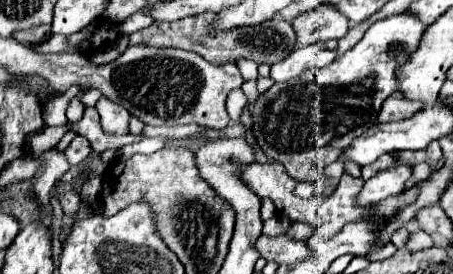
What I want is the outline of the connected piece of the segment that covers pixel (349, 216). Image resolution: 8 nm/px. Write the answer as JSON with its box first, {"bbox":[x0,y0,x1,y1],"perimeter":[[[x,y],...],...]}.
{"bbox":[238,162,374,238],"perimeter":[[[250,162],[250,164],[242,164],[240,170],[238,170],[242,182],[254,192],[258,194],[260,198],[270,198],[278,210],[278,214],[292,220],[292,222],[304,222],[304,224],[310,224],[312,226],[312,232],[320,230],[322,228],[322,234],[326,238],[334,236],[336,232],[340,232],[348,222],[356,222],[360,218],[368,218],[368,212],[372,212],[374,206],[358,206],[354,200],[358,196],[358,192],[362,190],[364,186],[364,180],[358,176],[350,176],[348,172],[342,174],[340,178],[340,184],[336,188],[336,192],[332,192],[328,196],[328,200],[324,202],[318,202],[316,198],[308,198],[308,200],[302,200],[294,194],[294,188],[296,188],[296,180],[290,178],[284,170],[284,166],[280,166],[280,162],[270,162],[270,164],[260,164],[260,162]]]}

